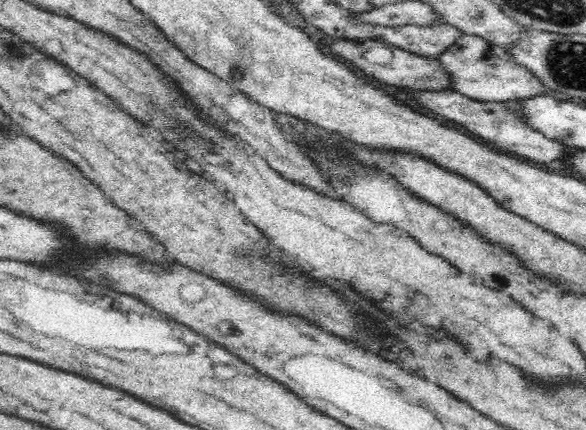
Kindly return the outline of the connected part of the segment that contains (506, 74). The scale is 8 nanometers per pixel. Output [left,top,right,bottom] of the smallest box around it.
[438,35,552,101]

